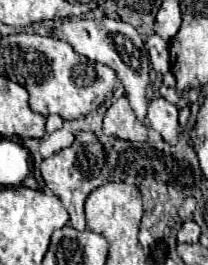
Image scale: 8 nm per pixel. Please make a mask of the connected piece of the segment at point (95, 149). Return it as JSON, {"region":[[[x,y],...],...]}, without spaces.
{"region":[[[79,131],[75,133],[75,141],[71,147],[65,147],[57,155],[43,159],[41,163],[41,175],[47,183],[47,187],[63,201],[63,205],[69,209],[71,215],[71,227],[77,231],[85,231],[85,211],[83,203],[89,197],[89,193],[101,185],[107,183],[109,167],[107,167],[107,151],[97,139],[93,131]]]}

